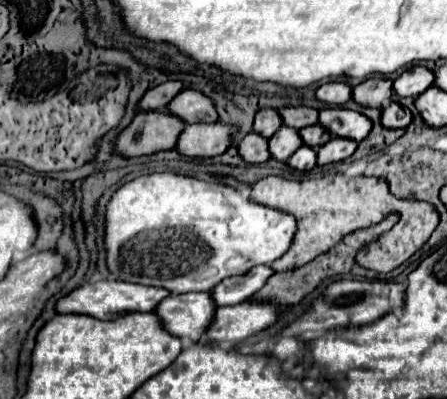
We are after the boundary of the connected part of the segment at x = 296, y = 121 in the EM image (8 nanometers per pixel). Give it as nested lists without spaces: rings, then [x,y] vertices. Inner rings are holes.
[[[284,106],[280,110],[280,116],[282,116],[286,126],[298,128],[298,130],[308,126],[308,124],[316,124],[318,122],[318,110],[316,108],[308,108],[308,106],[294,106],[294,108]]]

